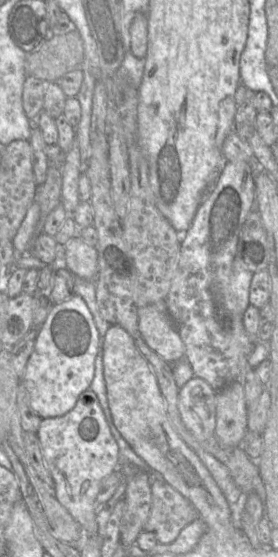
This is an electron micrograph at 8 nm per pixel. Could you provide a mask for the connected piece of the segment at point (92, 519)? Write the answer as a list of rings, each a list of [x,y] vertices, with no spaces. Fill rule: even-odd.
[[[91,390],[84,391],[74,408],[63,416],[42,419],[36,433],[44,461],[51,473],[58,501],[81,524],[89,537],[98,535],[96,502],[101,484],[120,466],[118,445],[103,409]]]

